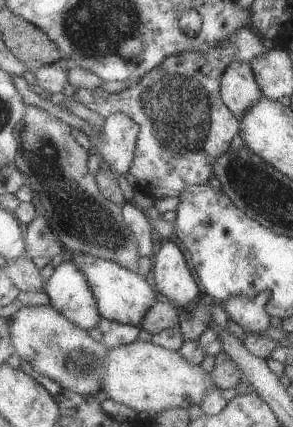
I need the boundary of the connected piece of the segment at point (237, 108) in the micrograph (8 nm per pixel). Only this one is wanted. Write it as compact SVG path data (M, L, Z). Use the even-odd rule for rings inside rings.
M233 61L222 76L222 97L235 116L241 118L264 96L252 63Z

